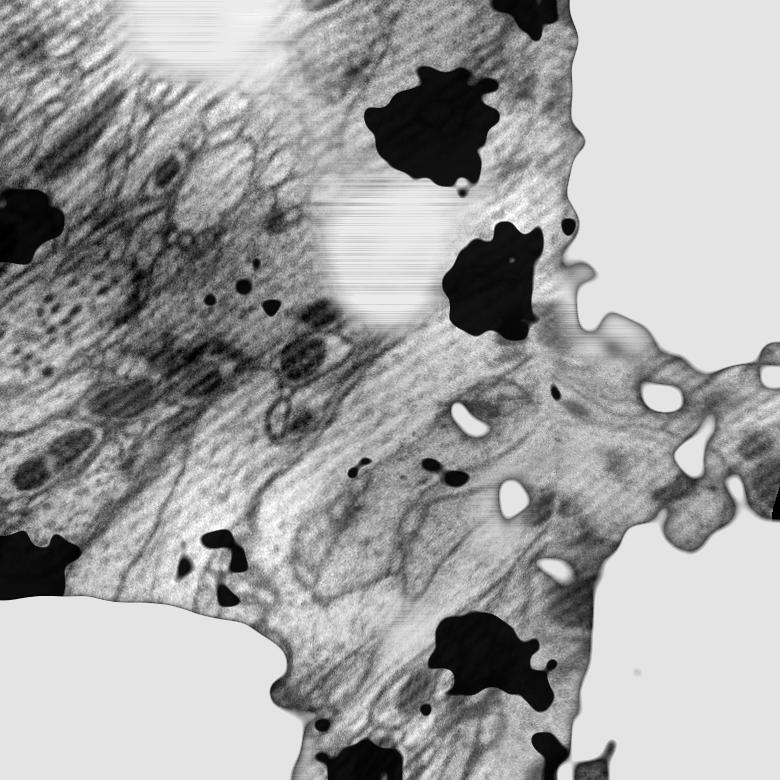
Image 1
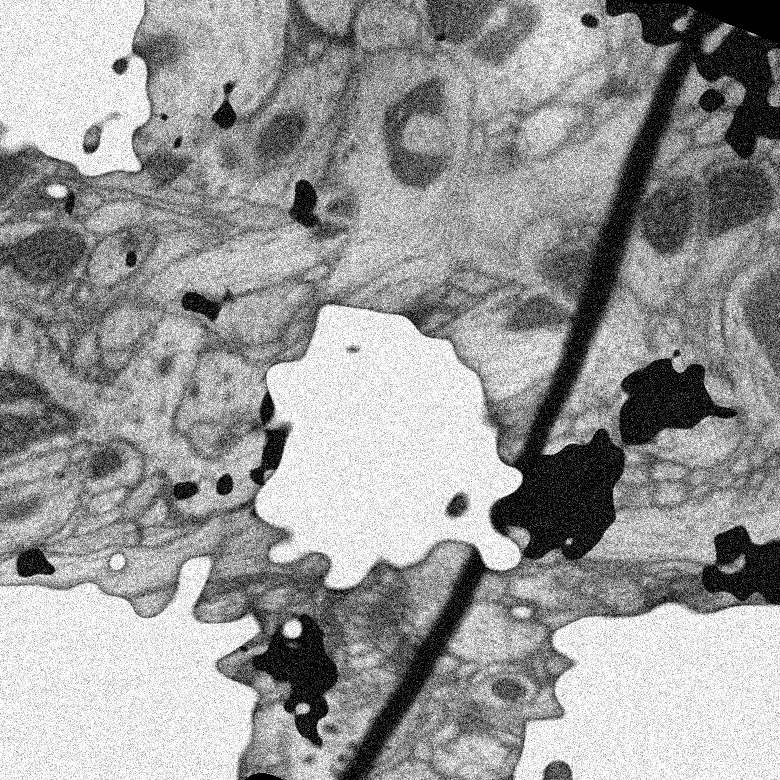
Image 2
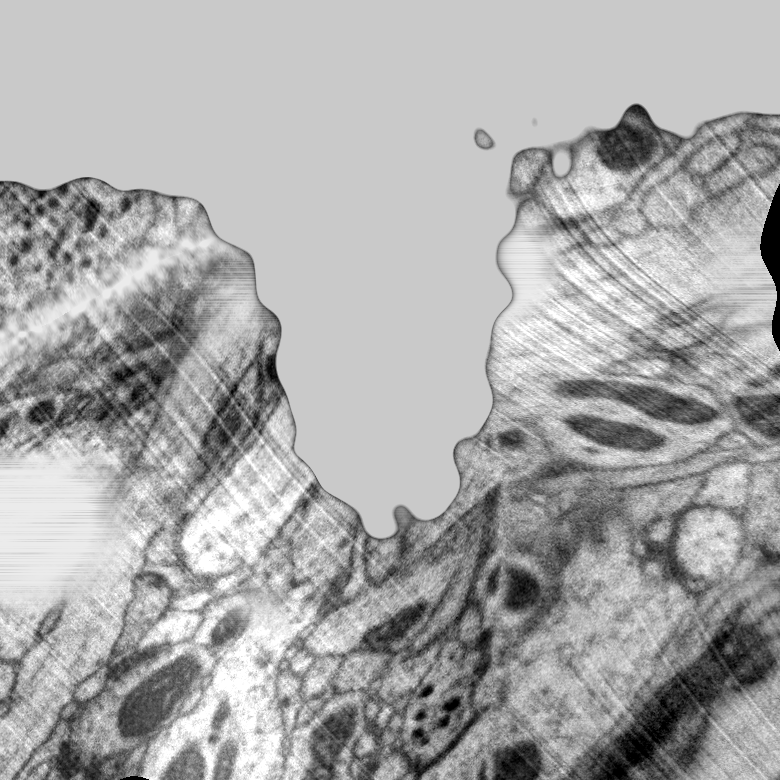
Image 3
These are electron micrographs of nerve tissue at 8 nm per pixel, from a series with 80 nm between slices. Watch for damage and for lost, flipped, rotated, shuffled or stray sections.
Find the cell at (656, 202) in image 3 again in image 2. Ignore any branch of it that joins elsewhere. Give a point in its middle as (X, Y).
(666, 146)

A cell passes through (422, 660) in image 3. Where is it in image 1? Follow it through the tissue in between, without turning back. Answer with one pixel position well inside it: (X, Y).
(412, 734)

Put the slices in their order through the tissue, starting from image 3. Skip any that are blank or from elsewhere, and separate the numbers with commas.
3, 2, 1

